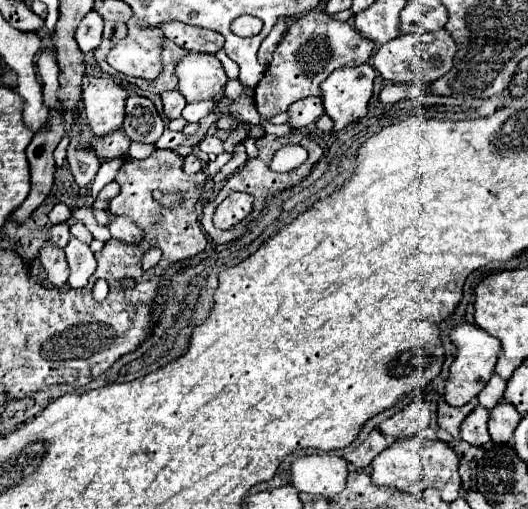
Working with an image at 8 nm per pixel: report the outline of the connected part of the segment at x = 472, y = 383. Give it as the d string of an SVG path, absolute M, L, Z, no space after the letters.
M456 325L450 333L452 341L456 343L456 349L458 349L458 355L450 367L450 381L446 383L446 393L444 393L444 399L448 405L454 405L454 407L462 407L466 405L470 399L474 399L488 383L488 379L492 377L494 373L494 367L496 367L496 361L500 357L500 341L488 333L484 333L480 327L474 327L474 325Z

